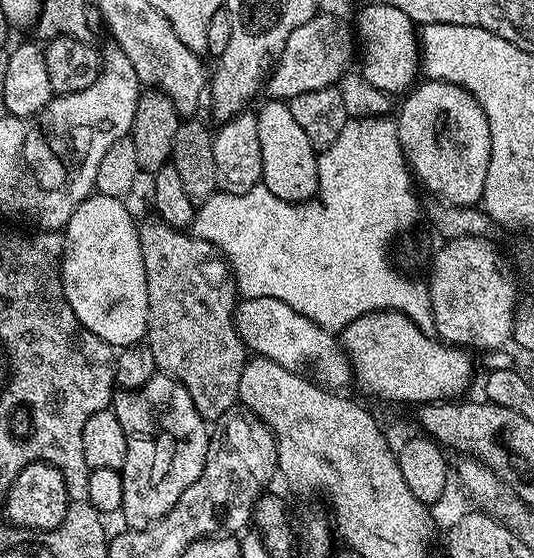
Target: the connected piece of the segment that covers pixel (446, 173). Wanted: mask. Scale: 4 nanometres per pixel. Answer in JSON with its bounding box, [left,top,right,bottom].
[396,80,492,206]

